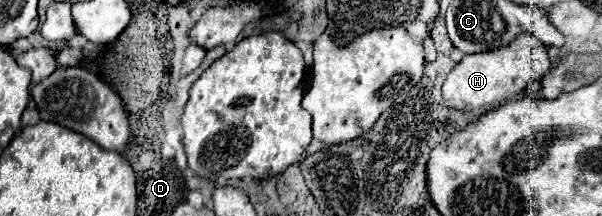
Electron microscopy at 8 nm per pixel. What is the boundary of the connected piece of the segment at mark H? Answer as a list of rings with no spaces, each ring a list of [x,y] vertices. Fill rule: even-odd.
[[[520,34],[508,46],[478,54],[466,54],[452,68],[446,82],[442,84],[442,96],[448,106],[458,110],[494,108],[500,106],[504,100],[522,94],[526,86],[534,80],[540,80],[542,74],[546,74],[546,70],[550,70],[550,58],[546,46],[532,34]]]

